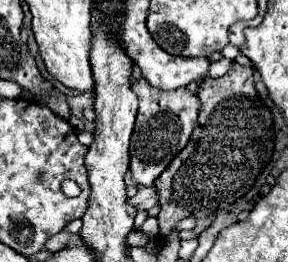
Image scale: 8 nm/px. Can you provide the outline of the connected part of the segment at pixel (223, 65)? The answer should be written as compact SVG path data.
M222 58L221 60L211 64L210 70L208 71L208 76L207 77L211 77L211 78L221 77L234 64L235 64L234 60L229 60L229 59L226 59L226 58Z

